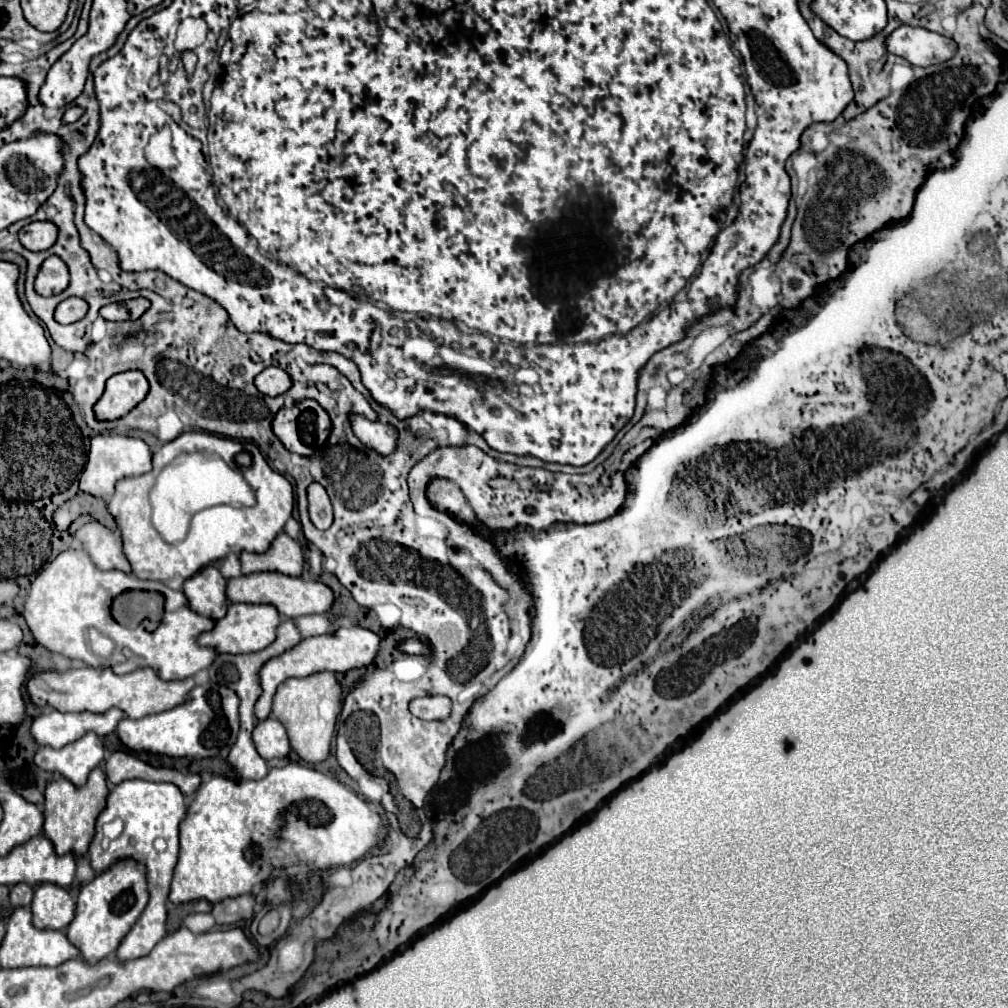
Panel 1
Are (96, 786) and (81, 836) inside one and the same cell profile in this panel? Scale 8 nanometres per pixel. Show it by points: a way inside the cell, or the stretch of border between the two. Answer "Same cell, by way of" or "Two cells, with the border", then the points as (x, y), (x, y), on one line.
Same cell, by way of (81, 815)

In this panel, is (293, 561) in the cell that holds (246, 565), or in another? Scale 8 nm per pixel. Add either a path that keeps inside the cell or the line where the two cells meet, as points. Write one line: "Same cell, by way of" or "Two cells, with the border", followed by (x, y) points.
Same cell, by way of (270, 561)

